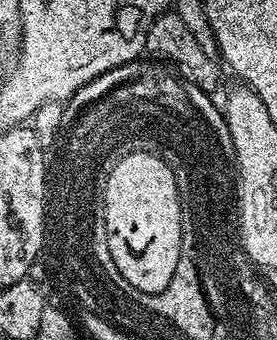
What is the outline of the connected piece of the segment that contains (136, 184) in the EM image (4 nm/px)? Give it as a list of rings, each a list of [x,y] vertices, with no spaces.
[[[127,157],[127,161],[111,176],[111,190],[105,193],[105,231],[109,253],[117,270],[133,287],[142,293],[165,291],[181,255],[181,221],[176,214],[176,197],[173,173],[150,157]]]

